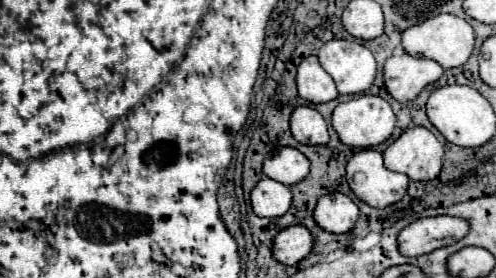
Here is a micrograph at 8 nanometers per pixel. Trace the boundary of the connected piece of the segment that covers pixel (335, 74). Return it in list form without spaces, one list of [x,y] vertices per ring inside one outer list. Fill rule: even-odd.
[[[331,40],[321,46],[319,62],[335,80],[339,94],[351,96],[373,86],[377,62],[373,54],[355,40]]]

